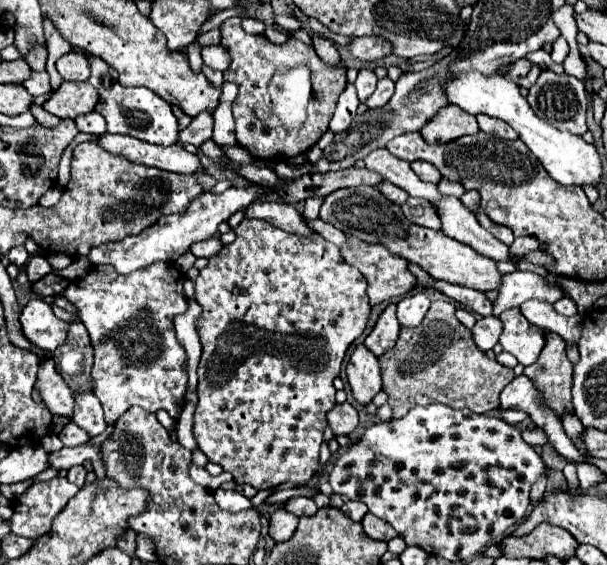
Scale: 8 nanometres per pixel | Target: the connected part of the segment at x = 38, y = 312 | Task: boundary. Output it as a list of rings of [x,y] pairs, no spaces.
[[[34,298],[24,306],[20,314],[20,324],[24,336],[34,346],[50,352],[56,350],[66,340],[70,328],[66,322],[56,318],[52,306],[40,298]]]

